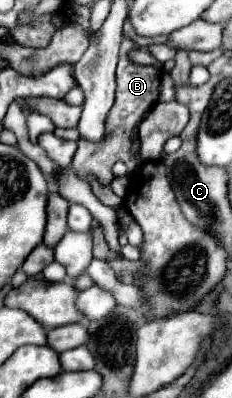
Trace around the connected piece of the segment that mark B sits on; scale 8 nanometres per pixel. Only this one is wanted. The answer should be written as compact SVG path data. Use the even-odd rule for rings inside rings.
M123 38L121 42L121 56L119 56L119 66L117 66L117 94L115 94L115 104L109 110L109 116L105 120L105 138L99 142L91 142L91 140L79 140L79 148L73 156L71 162L71 170L85 178L85 176L97 176L97 180L101 180L101 184L109 184L113 180L111 174L111 166L117 160L129 160L131 164L131 174L137 172L137 168L141 168L141 160L131 152L133 146L133 136L135 136L135 128L139 126L139 122L143 120L143 116L153 108L153 104L159 98L159 86L161 86L161 72L155 66L139 66L135 62L131 62L127 58L127 52L137 48L129 38Z

